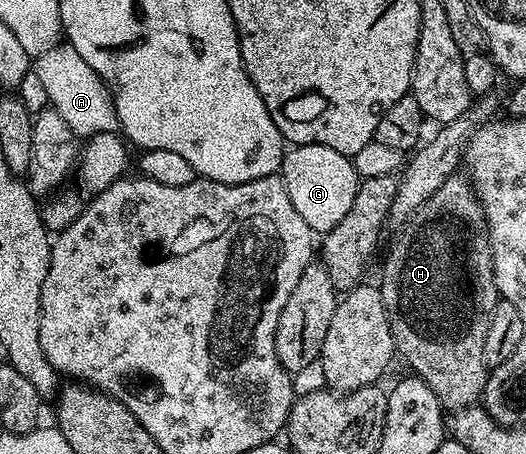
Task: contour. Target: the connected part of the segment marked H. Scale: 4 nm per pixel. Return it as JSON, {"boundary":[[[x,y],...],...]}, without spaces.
{"boundary":[[[464,175],[448,176],[443,186],[405,221],[400,232],[401,237],[394,242],[379,279],[396,355],[400,359],[402,356],[413,367],[410,369],[435,390],[442,408],[456,410],[476,405],[484,397],[485,384],[489,381],[491,369],[485,365],[483,341],[487,339],[487,326],[491,326],[491,314],[499,299],[485,212],[476,190]]]}

